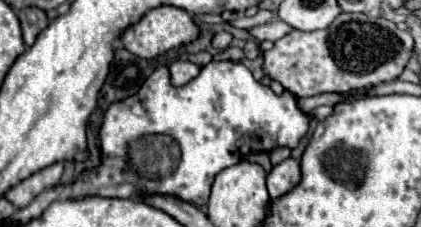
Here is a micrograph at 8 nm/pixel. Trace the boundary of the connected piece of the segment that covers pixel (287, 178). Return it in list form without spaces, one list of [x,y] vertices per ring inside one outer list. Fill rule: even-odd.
[[[288,158],[268,172],[266,186],[270,192],[270,198],[278,198],[286,194],[290,188],[294,188],[300,182],[300,164],[294,158]]]

